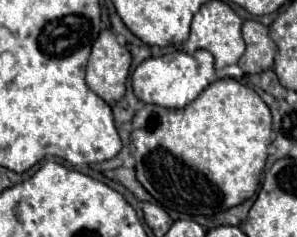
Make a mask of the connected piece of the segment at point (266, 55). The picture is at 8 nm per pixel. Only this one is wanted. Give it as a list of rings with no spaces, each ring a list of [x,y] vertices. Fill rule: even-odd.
[[[247,20],[243,24],[243,38],[247,44],[245,54],[239,60],[239,66],[245,74],[259,74],[263,70],[269,70],[273,66],[277,46],[269,38],[267,26],[255,20]]]

